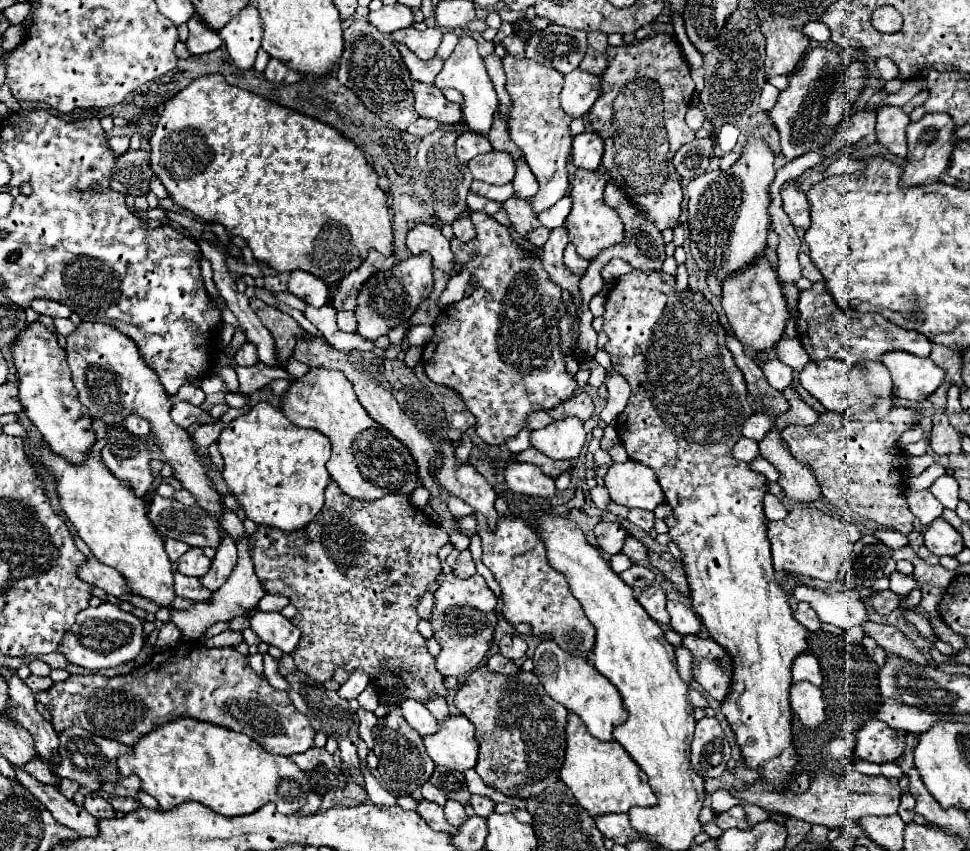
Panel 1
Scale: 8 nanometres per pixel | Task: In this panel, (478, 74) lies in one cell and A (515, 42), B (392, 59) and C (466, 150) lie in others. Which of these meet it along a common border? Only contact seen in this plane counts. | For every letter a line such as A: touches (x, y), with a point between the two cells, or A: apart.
A: apart
B: apart
C: touches (477, 131)

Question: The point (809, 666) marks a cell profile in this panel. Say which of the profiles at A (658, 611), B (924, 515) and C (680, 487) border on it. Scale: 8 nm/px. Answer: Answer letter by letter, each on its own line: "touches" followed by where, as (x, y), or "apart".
A: apart
B: apart
C: touches (792, 665)

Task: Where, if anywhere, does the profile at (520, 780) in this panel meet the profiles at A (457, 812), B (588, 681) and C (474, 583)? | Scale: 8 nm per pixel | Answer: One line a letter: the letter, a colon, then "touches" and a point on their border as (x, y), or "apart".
A: apart
B: touches (548, 693)
C: touches (473, 670)

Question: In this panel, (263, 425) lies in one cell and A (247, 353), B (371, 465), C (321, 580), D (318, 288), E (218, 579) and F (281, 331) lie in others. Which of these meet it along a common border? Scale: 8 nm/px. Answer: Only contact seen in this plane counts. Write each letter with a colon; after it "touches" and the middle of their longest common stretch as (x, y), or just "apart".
A: apart
B: touches (317, 431)
C: touches (305, 524)
D: apart
E: apart
F: apart

